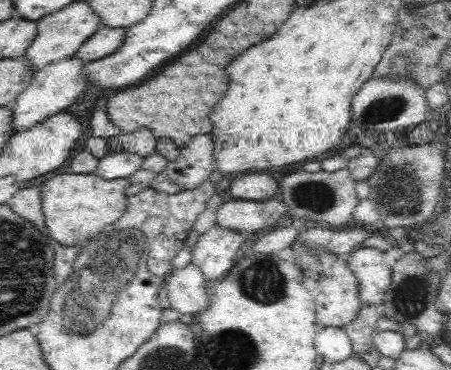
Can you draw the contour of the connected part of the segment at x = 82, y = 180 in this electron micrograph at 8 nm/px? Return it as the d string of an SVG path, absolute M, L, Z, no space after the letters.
M63 173L46 181L42 188L42 207L50 239L62 246L83 245L94 234L113 225L128 207L128 178L107 180L96 173Z

